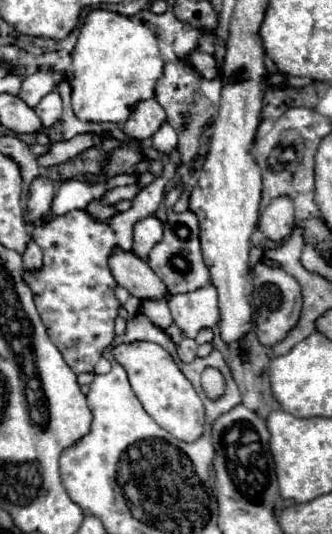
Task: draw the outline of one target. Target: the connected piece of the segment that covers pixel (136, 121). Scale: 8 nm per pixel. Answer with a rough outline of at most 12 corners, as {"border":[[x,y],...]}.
{"border":[[155,99],[137,105],[123,131],[131,139],[151,137],[165,121]]}

